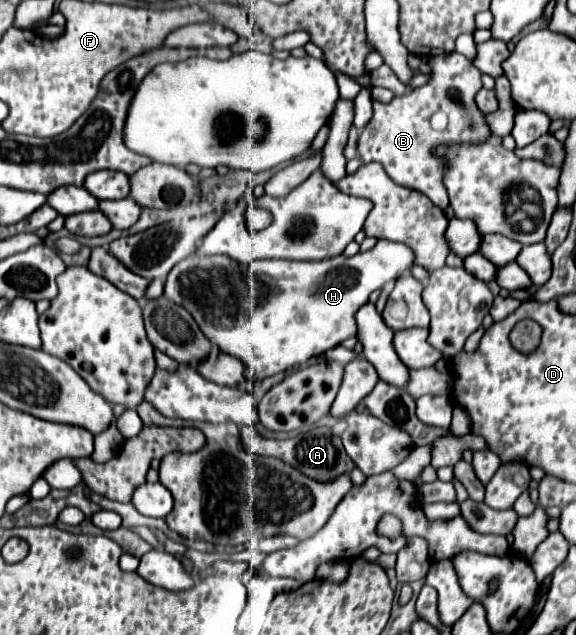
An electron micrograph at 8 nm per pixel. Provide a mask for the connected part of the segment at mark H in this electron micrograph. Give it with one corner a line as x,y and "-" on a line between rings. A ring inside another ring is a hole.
377,241
377,245
365,253
357,253
353,257
337,255
323,261
255,261
245,265
223,255
191,255
169,271
165,297
175,305
185,307
199,323
199,329
213,343
217,343
223,353
241,359
249,377
265,379
293,365
307,363
311,357
319,357
325,351
341,345
341,341
355,337
355,311
369,301
369,295
375,289
383,289
385,283
409,275
413,265
413,251
407,245
395,241

